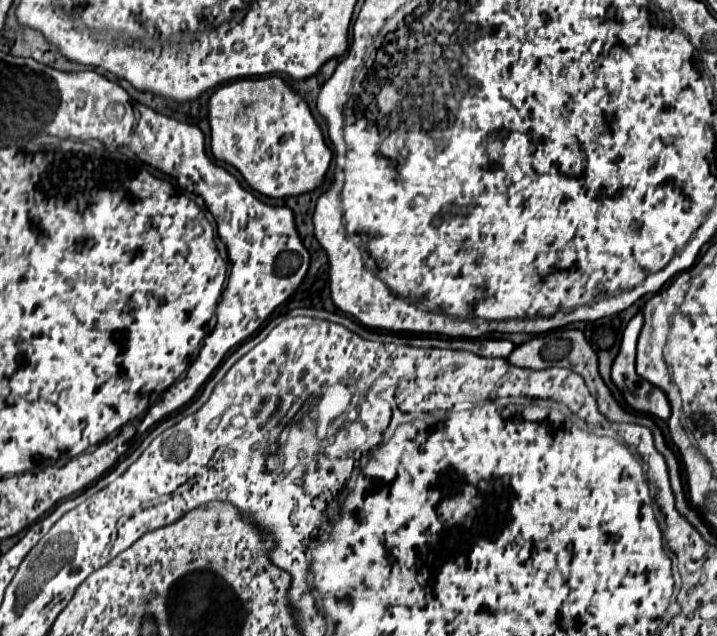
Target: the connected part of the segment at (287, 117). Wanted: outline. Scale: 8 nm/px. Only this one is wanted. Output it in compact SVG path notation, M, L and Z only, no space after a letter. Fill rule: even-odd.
M281 76L241 78L217 88L207 102L207 116L211 126L211 154L217 160L235 166L253 190L269 198L289 198L313 192L325 182L333 154L327 148L323 132L311 116L307 102Z

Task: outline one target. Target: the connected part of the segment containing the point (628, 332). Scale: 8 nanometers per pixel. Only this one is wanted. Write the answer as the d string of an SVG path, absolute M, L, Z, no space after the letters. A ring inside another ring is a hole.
M639 312L635 318L631 318L631 322L623 332L623 342L611 368L611 380L621 390L625 402L633 410L667 420L671 414L667 396L657 386L649 384L635 372L635 346L637 346L637 336L641 332L641 326L643 326L643 316Z

